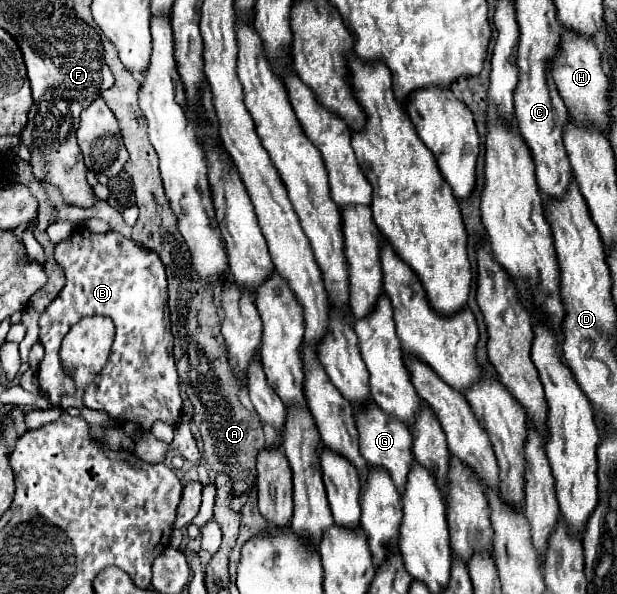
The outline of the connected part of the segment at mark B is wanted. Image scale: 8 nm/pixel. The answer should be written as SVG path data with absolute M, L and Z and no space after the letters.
M77 229L69 241L63 241L55 245L55 261L65 269L67 283L59 291L59 295L51 301L51 305L41 313L39 319L39 341L45 347L45 357L39 363L37 379L39 389L45 393L45 397L59 405L61 395L69 389L69 381L65 373L61 371L59 363L59 345L65 337L65 333L87 315L103 315L113 319L115 323L115 341L111 345L111 355L107 359L107 365L103 371L95 377L89 387L85 387L83 393L83 405L95 411L107 413L117 423L135 423L143 431L149 431L155 421L163 421L169 425L175 425L181 417L183 409L183 397L179 391L179 375L173 359L173 333L169 327L169 311L167 311L167 277L165 267L157 255L151 251L145 251L135 241L123 237L117 231L111 233L93 233L89 229Z

